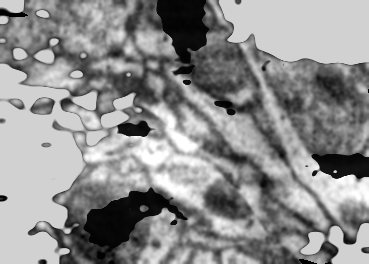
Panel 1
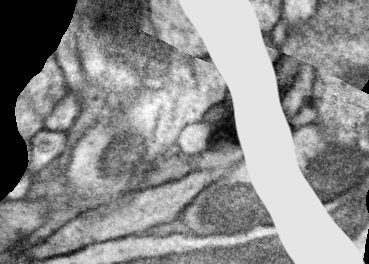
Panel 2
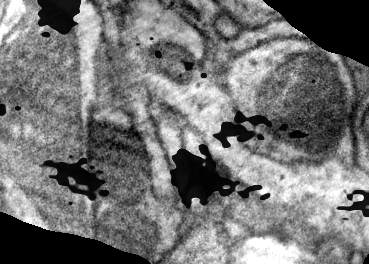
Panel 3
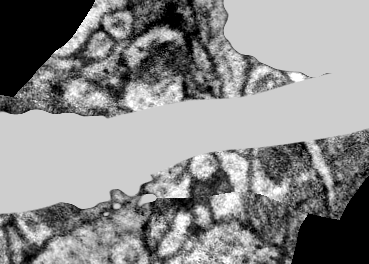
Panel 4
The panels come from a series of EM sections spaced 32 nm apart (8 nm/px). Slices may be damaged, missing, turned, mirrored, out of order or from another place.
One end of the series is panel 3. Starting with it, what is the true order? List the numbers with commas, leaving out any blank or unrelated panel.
3, 1, 2, 4

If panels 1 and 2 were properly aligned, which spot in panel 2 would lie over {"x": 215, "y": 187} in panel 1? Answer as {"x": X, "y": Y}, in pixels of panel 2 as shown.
{"x": 142, "y": 147}

